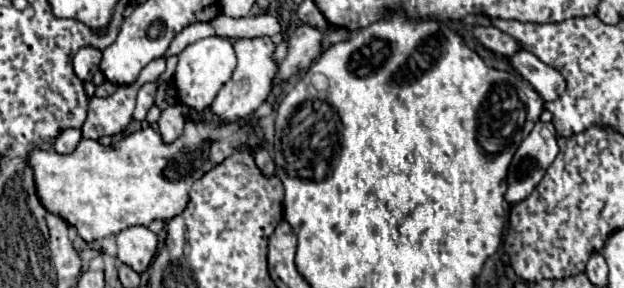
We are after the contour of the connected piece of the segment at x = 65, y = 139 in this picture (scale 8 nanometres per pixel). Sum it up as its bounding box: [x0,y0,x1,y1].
[54,128,82,154]

